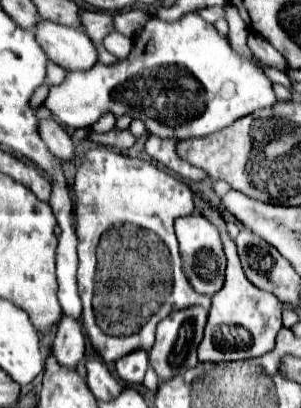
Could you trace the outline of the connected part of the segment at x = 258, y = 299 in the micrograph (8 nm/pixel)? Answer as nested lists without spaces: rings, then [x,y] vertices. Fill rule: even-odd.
[[[193,193],[193,199],[195,199],[195,209],[201,215],[209,217],[209,221],[219,229],[219,235],[221,235],[221,241],[225,247],[225,255],[227,255],[225,283],[223,283],[221,291],[217,291],[217,295],[213,295],[213,305],[209,309],[205,337],[199,345],[199,361],[215,361],[217,363],[217,361],[237,361],[237,359],[261,357],[273,349],[275,337],[277,337],[279,329],[283,327],[283,323],[281,323],[283,303],[273,293],[265,293],[265,291],[257,289],[245,277],[241,263],[239,263],[235,241],[227,235],[223,213],[217,207],[213,207],[209,201],[199,197],[197,193]]]

